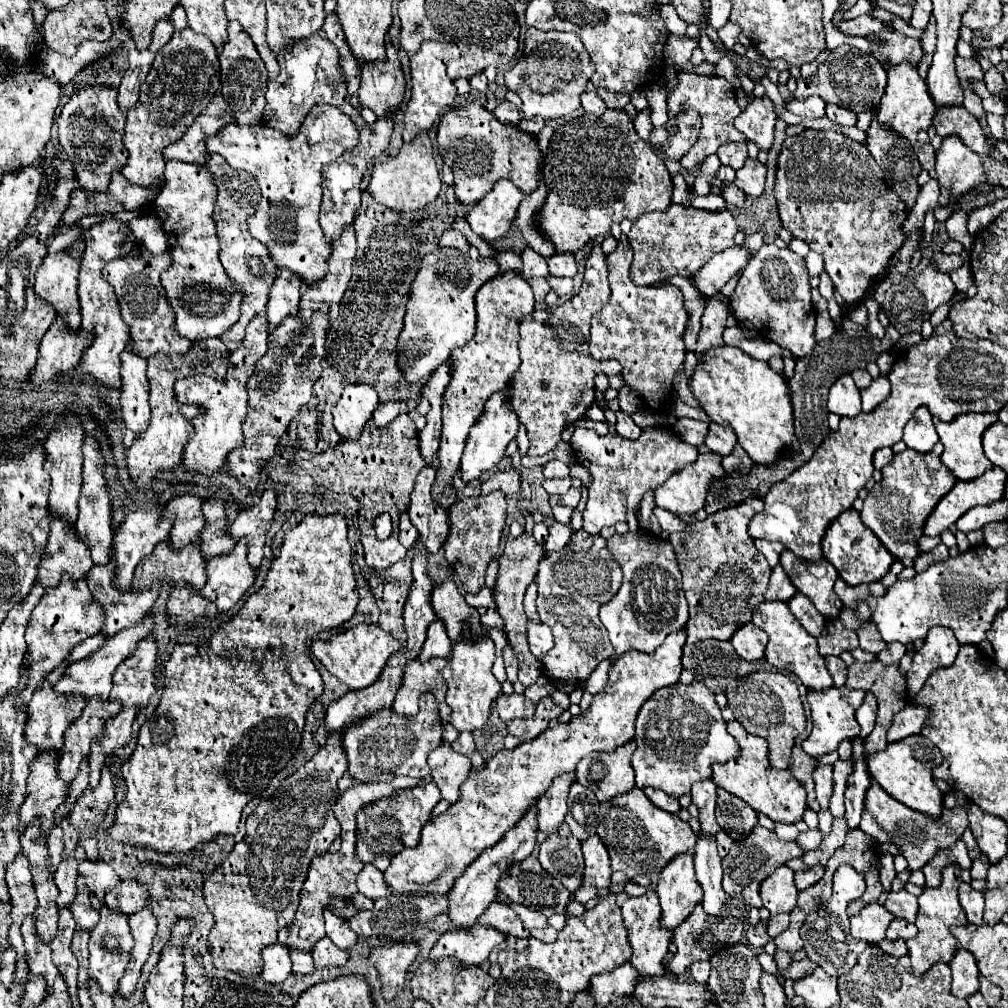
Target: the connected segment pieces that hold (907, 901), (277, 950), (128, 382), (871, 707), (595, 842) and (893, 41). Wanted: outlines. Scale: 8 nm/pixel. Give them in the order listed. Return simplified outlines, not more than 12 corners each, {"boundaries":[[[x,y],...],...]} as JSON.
{"boundaries":[[[907,890],[889,892],[885,908],[915,922],[917,898]],[[279,942],[261,952],[261,978],[281,984],[291,974],[289,950]],[[121,356],[121,418],[141,434],[149,424],[147,362]],[[867,692],[855,714],[861,726],[861,738],[875,726],[877,700]],[[601,838],[583,842],[583,886],[575,900],[587,904],[611,886],[611,866]],[[893,28],[877,38],[887,44],[873,46],[879,62],[889,58],[891,64],[917,64],[923,56],[921,42],[899,34]]]}

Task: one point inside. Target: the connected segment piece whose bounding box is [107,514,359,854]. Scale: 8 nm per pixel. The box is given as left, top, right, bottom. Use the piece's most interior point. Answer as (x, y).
(230, 717)

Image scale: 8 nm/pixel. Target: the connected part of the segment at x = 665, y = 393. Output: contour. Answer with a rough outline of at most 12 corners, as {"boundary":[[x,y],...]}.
{"boundary":[[607,256],[609,304],[589,352],[617,360],[643,406],[673,406],[687,312],[671,284],[629,286]]}

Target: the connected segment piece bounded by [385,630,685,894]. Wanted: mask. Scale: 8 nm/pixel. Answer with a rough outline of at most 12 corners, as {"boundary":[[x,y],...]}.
{"boundary":[[685,632],[625,652],[587,714],[497,752],[391,858],[393,894],[447,894],[553,778],[635,734]]}

